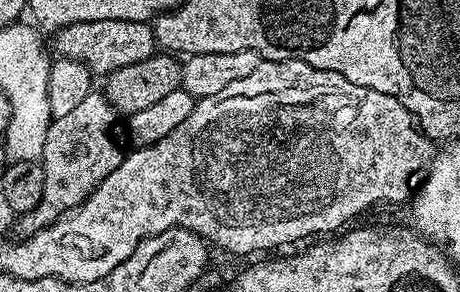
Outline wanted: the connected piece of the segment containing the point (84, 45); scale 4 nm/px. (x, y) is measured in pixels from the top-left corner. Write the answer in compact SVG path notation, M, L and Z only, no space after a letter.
M93 20L81 24L61 26L54 31L54 53L60 58L77 60L95 76L112 74L117 68L129 68L137 60L145 60L157 53L155 32L150 21Z

